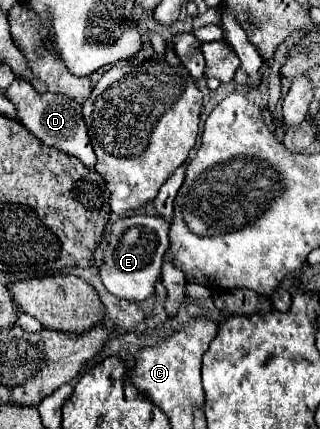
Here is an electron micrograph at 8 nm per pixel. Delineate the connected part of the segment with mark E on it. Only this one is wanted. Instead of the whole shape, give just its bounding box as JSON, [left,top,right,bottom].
[99,216,169,300]

